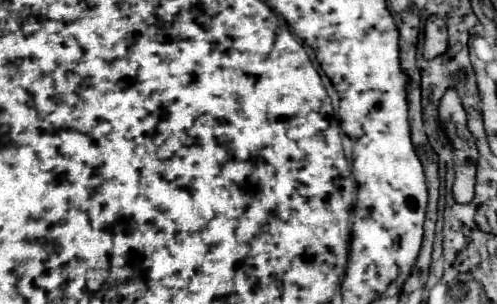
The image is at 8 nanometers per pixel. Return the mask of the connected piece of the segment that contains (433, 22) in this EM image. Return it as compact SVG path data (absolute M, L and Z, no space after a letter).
M429 16L425 22L425 50L427 60L443 54L447 50L447 26L439 16Z

